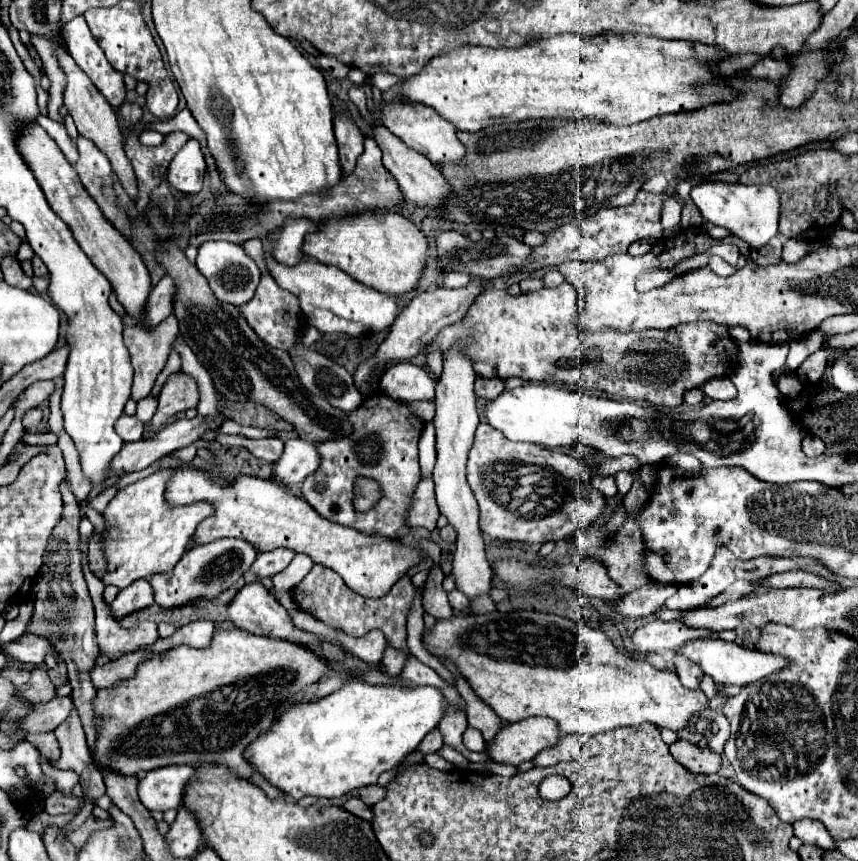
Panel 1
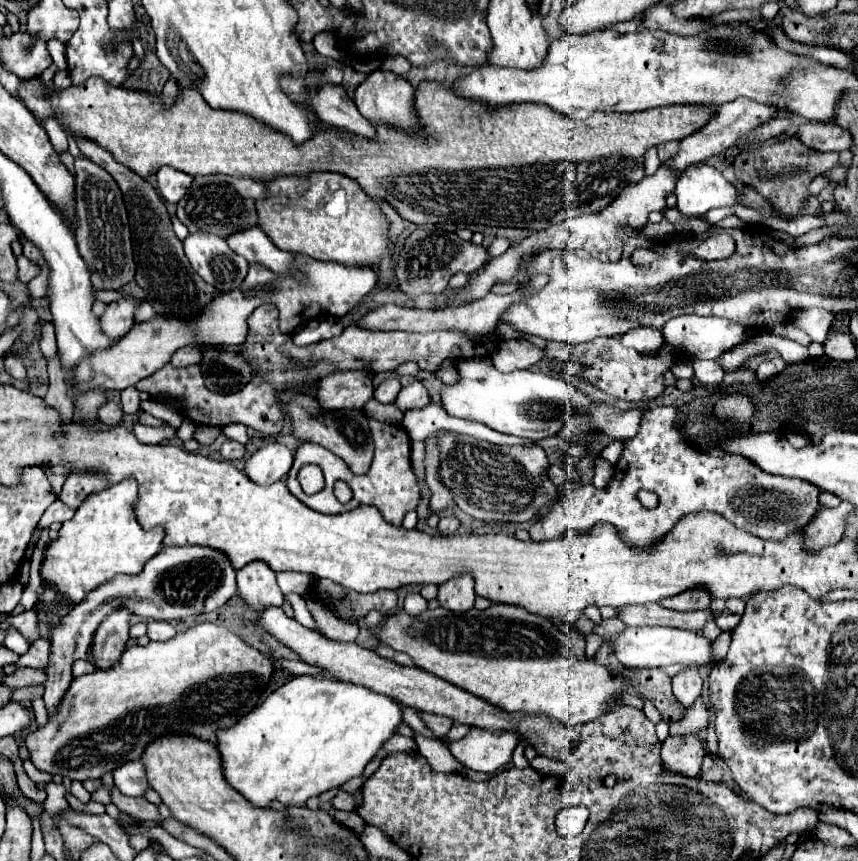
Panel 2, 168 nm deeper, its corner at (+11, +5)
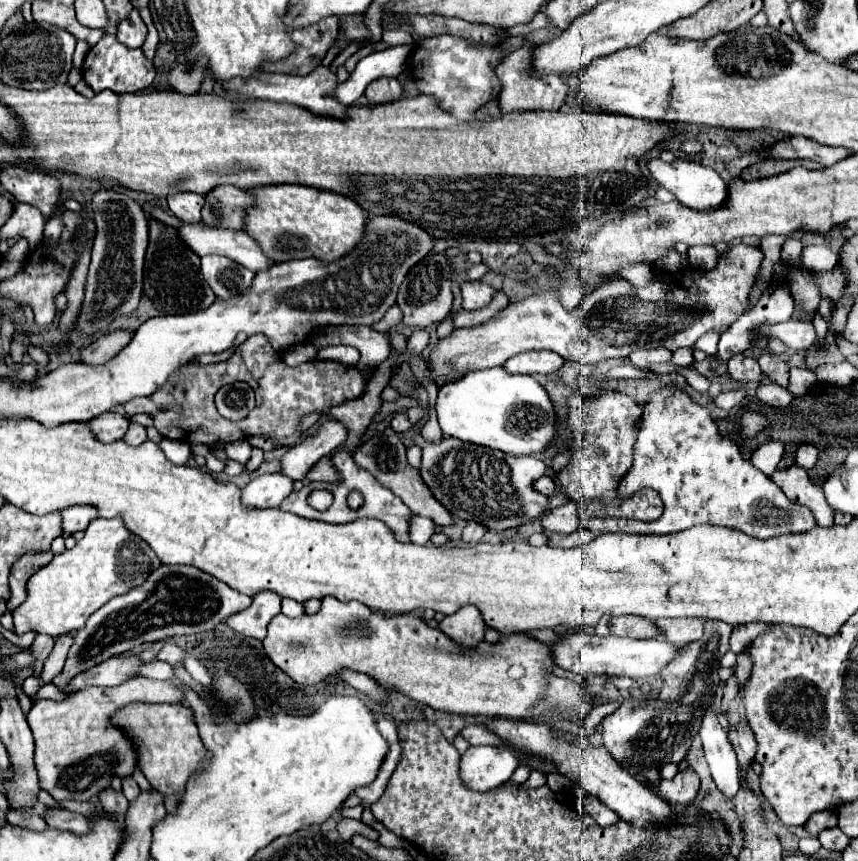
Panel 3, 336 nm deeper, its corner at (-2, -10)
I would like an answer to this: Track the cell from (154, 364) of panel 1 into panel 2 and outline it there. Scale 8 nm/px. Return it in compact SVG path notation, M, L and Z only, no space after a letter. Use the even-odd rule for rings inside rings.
M125 388L121 390L121 408L125 414L137 414L139 412L139 392L137 388Z

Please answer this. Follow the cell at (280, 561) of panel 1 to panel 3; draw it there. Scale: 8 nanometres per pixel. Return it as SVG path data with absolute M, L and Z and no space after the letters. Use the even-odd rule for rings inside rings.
M260 591L252 597L252 605L238 615L230 615L226 623L248 637L264 639L266 637L266 625L274 615L280 613L280 601L282 597L274 591Z

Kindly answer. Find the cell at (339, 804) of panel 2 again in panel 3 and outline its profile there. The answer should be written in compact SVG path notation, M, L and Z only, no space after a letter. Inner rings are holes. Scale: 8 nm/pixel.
M340 819L338 821L338 833L348 841L352 835L356 835L356 833L360 833L360 835L364 835L364 837L368 837L368 839L378 839L378 833L374 831L374 829L370 829L370 827L366 827L362 821L356 821L356 819Z

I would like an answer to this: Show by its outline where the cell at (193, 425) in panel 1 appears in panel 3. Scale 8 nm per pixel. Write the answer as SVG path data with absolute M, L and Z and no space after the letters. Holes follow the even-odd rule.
M72 505L62 511L62 529L64 535L72 535L76 531L84 531L92 519L98 517L98 509L90 505Z

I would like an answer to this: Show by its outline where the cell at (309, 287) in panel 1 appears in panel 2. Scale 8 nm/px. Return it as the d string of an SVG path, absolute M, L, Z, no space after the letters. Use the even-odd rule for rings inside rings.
M247 228L225 238L229 248L241 254L247 262L257 262L271 268L277 274L291 274L293 254L279 250L261 228Z

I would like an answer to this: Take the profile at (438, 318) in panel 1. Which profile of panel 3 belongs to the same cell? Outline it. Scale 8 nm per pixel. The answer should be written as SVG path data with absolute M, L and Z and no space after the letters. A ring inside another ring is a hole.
M330 417L324 421L312 435L304 437L304 441L296 443L282 457L282 473L290 475L290 479L302 479L308 469L318 463L324 455L330 455L338 449L348 437L348 429L342 421Z

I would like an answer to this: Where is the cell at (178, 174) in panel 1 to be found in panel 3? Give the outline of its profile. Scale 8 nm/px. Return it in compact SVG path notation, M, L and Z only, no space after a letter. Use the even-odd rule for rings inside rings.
M174 193L168 197L170 211L184 223L198 223L204 197L198 193Z

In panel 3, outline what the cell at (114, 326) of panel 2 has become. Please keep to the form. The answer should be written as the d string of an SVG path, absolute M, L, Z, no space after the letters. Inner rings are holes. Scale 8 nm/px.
M116 329L116 331L110 331L106 335L100 335L94 343L90 343L82 351L80 361L82 363L90 363L90 365L106 363L110 357L120 353L130 343L130 339L132 339L132 331L130 329Z

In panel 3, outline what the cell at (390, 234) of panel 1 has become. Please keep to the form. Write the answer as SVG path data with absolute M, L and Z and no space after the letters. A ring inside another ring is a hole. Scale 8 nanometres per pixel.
M270 185L258 187L252 193L256 203L246 215L246 233L258 239L266 257L276 263L306 257L332 263L352 253L364 239L368 211L346 195L304 185Z

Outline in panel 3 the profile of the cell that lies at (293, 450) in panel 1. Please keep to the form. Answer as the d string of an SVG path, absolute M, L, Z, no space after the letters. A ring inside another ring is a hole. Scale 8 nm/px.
M282 471L276 473L264 473L252 479L242 489L242 499L246 507L278 507L294 489L294 481L286 477Z

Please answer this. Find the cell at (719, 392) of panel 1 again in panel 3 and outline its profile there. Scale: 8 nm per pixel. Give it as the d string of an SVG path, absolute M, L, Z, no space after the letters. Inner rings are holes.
M736 355L728 363L728 373L730 373L730 379L734 381L762 381L764 377L758 361L746 355Z

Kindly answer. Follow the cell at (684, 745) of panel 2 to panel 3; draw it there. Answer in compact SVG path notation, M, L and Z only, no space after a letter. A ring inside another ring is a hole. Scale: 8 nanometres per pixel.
M680 773L670 779L670 781L662 781L656 789L656 793L666 799L668 803L692 803L694 797L698 795L700 791L700 777L696 773L688 773L688 775L682 775Z

